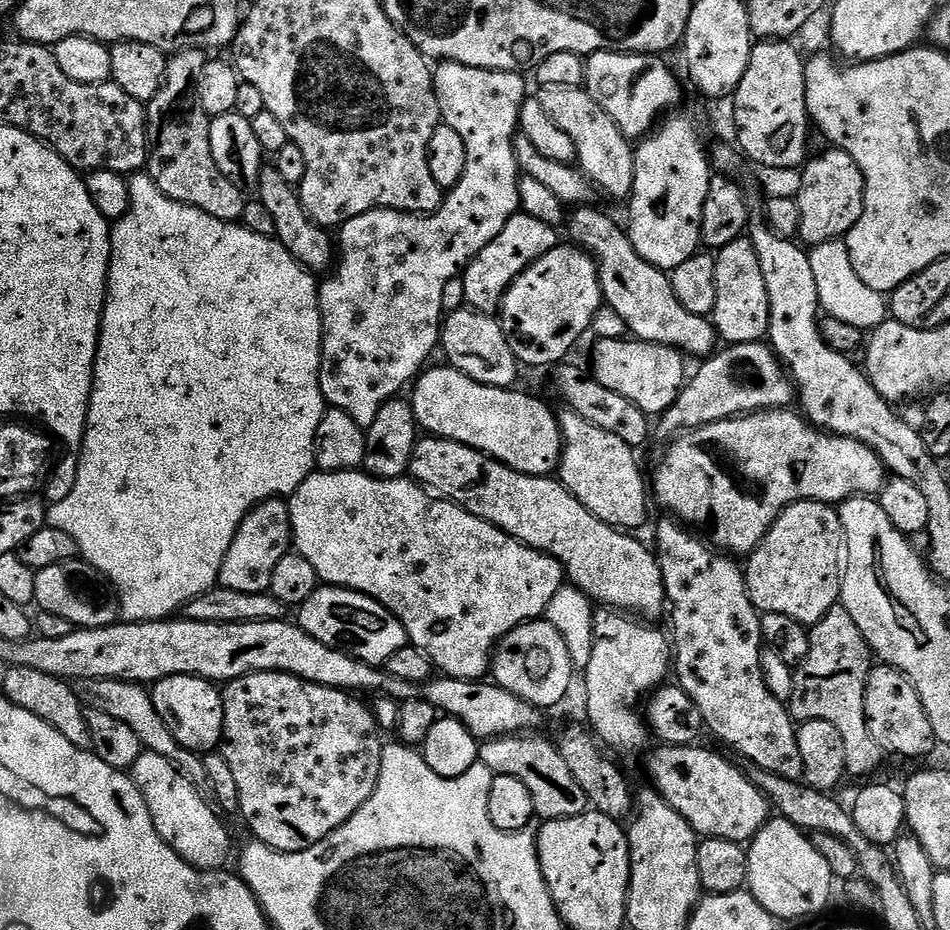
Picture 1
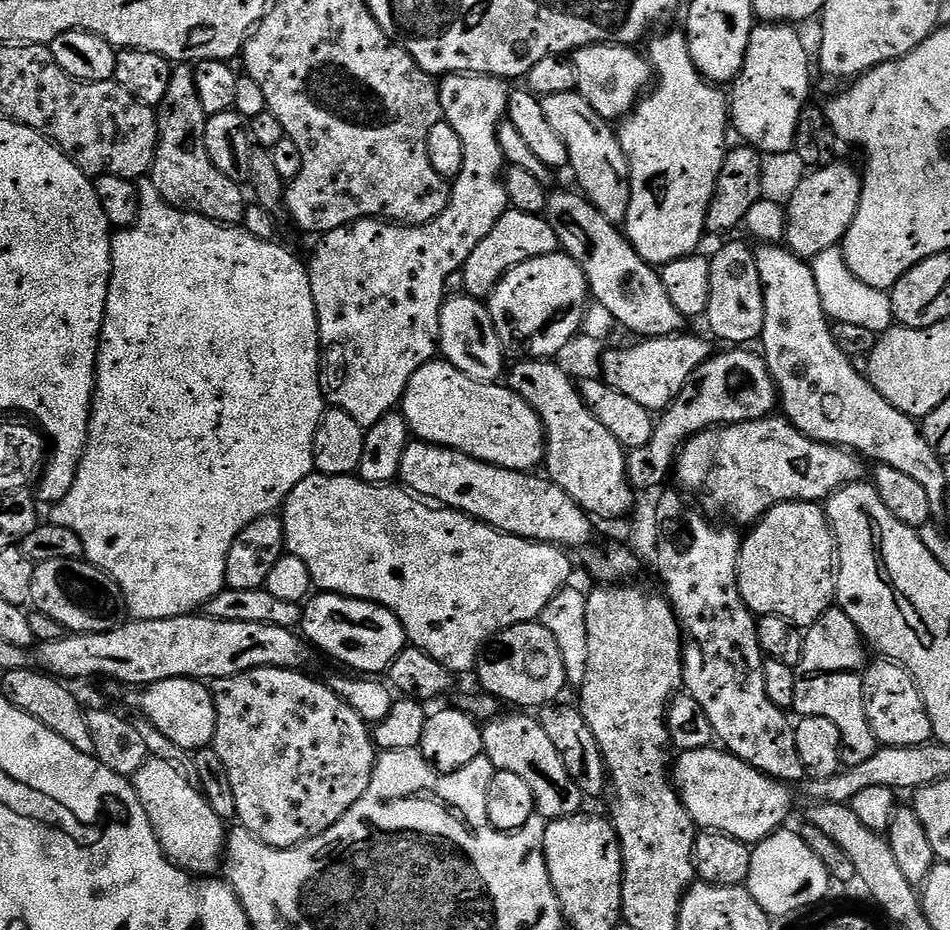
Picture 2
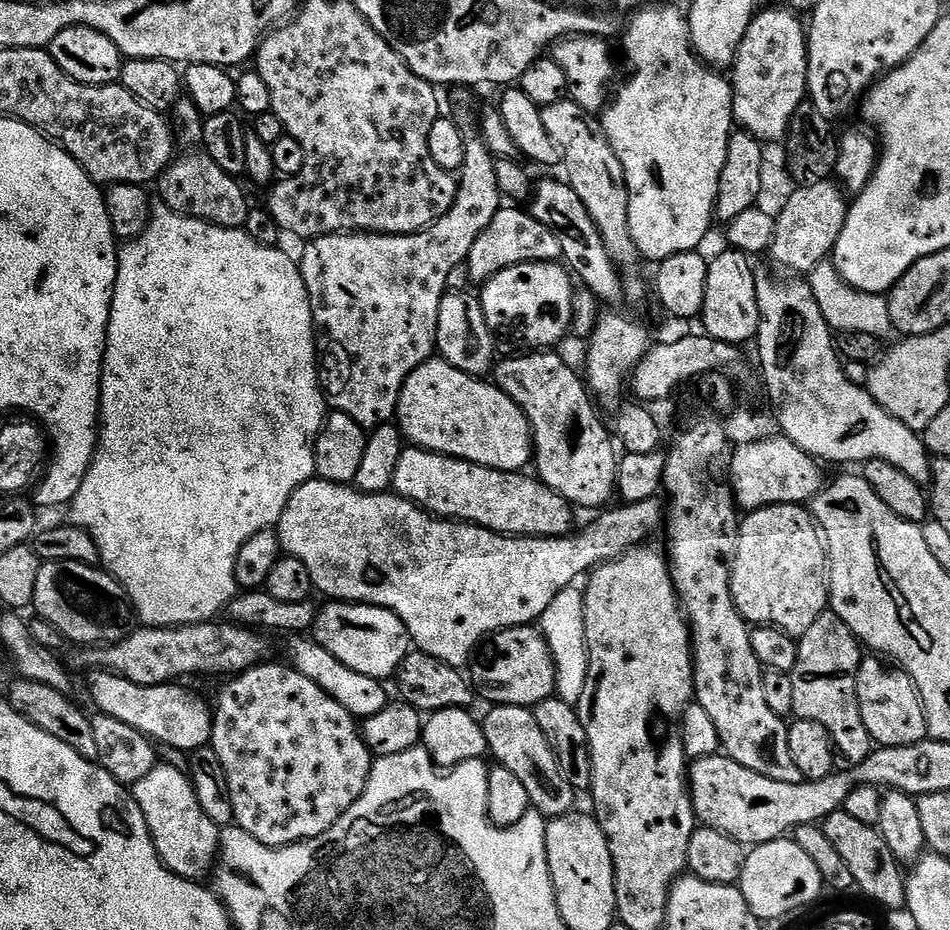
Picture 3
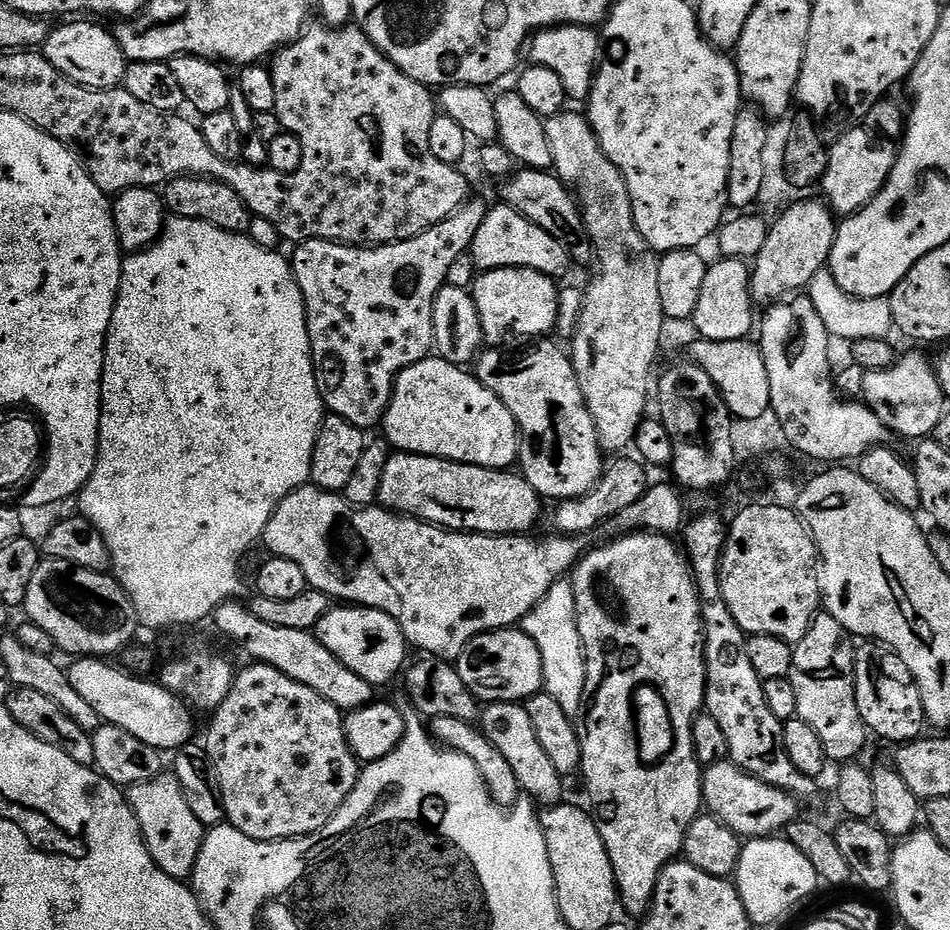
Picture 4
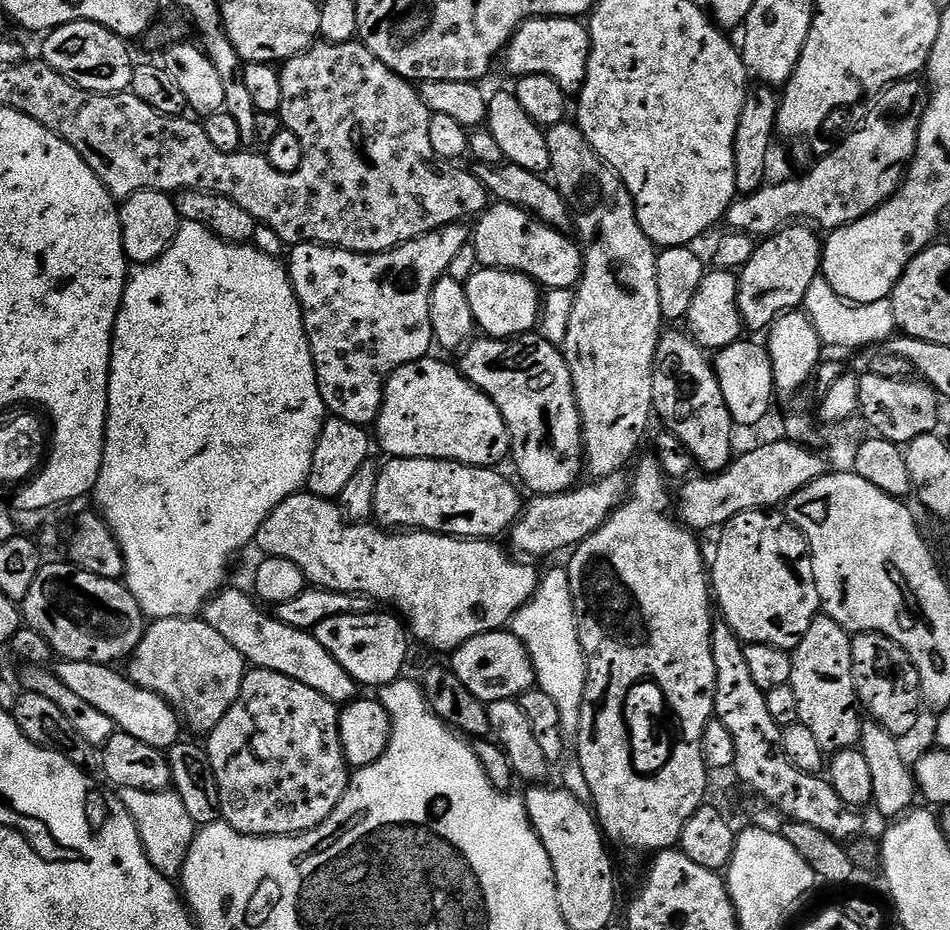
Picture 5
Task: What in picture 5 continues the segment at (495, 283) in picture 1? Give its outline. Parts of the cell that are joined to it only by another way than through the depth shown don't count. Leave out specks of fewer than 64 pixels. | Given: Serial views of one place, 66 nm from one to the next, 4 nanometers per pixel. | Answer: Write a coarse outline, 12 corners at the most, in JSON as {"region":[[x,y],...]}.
{"region":[[493,203],[470,242],[482,268],[575,289],[581,245],[523,208]]}

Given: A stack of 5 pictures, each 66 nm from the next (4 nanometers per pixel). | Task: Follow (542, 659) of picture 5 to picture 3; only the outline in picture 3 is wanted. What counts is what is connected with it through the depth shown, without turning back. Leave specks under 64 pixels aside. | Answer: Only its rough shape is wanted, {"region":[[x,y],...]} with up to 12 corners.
{"region":[[562,590],[538,631],[556,667],[555,695],[579,705],[588,677],[584,594]]}

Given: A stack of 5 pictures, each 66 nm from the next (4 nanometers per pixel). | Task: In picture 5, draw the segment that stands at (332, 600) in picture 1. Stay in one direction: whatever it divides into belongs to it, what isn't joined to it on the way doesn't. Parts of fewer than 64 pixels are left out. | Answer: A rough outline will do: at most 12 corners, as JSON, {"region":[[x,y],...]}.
{"region":[[395,615],[326,618],[314,629],[357,685],[401,679]]}

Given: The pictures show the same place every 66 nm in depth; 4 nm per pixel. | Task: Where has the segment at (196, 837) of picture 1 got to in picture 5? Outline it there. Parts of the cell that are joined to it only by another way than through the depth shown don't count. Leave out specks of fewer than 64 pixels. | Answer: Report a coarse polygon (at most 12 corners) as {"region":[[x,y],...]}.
{"region":[[122,788],[154,870],[179,877],[198,831],[174,790]]}

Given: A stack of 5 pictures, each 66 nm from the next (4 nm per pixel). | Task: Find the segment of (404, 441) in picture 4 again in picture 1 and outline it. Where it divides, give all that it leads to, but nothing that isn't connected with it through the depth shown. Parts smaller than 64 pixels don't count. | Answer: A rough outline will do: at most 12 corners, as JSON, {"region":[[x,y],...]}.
{"region":[[421,372],[417,425],[527,476],[564,439],[536,396]]}

